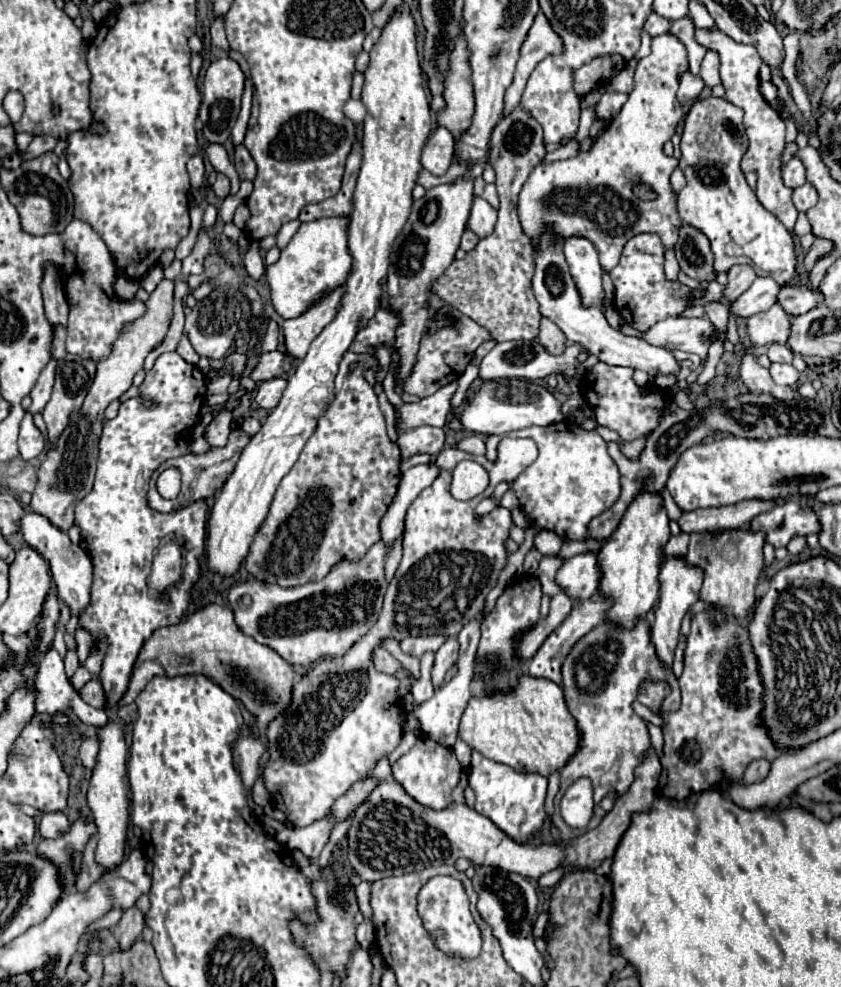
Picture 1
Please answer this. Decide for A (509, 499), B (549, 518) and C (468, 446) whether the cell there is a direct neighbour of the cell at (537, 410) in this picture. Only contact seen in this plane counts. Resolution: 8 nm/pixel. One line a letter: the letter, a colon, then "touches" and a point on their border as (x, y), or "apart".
A: apart
B: touches (538, 426)
C: touches (476, 433)

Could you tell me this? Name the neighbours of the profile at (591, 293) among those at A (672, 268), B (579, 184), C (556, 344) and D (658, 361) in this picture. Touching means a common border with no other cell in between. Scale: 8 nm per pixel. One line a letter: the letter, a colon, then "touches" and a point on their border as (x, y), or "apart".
A: apart
B: touches (593, 247)
C: apart
D: touches (575, 286)

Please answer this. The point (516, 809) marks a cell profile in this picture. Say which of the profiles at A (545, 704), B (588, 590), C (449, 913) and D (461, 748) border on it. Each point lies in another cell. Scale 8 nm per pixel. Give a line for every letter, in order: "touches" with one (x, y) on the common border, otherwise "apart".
A: touches (508, 765)
B: apart
C: apart
D: touches (469, 760)

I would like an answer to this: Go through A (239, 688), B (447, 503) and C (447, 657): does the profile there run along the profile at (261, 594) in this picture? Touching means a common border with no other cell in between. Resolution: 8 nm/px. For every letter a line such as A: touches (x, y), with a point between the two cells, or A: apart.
A: touches (256, 639)
B: touches (358, 639)
C: apart

